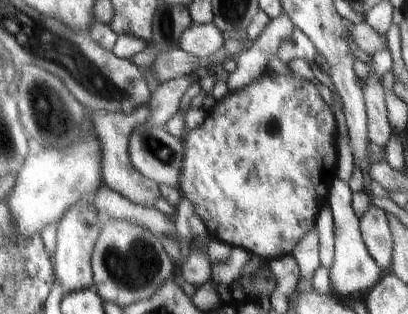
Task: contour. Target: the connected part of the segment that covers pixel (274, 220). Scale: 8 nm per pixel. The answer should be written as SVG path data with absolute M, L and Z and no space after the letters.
M266 69L266 72L257 81L250 83L238 92L228 92L223 100L217 101L212 109L207 111L204 122L188 131L186 137L182 138L185 151L179 178L180 194L190 200L190 204L194 206L194 212L202 218L208 232L214 234L216 238L220 238L222 242L236 246L236 248L244 248L244 250L268 261L278 258L278 256L292 255L301 238L304 238L305 234L316 224L317 214L324 207L326 194L337 177L339 156L335 149L337 120L334 115L336 113L338 111L322 86L316 86L294 72L291 72L289 76L283 76Z

